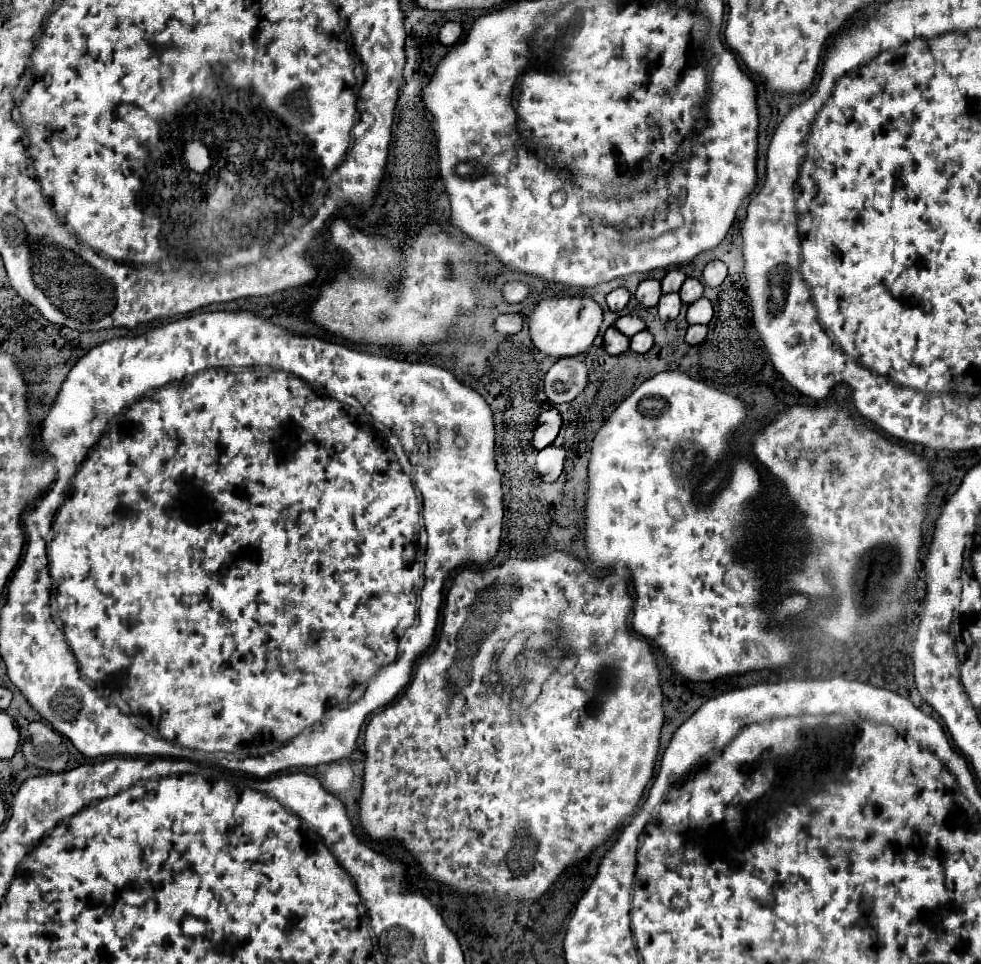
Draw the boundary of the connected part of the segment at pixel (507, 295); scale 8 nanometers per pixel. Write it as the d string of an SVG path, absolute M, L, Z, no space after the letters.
M512 281L502 287L502 297L508 303L520 303L526 295L528 295L528 285L524 285L520 281Z

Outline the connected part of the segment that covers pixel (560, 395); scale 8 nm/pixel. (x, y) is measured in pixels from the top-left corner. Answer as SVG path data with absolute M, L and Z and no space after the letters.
M576 357L558 359L544 377L544 393L552 403L570 403L588 383L588 369Z

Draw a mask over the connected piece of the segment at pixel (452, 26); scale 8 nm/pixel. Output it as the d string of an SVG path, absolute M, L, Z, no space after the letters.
M448 21L446 25L442 25L438 37L440 37L440 41L442 41L444 45L454 45L454 43L458 43L460 37L462 37L462 27L460 27L460 23Z

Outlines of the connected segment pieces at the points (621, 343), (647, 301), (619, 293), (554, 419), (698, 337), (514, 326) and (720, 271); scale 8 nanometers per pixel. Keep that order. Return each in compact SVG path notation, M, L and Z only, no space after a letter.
M610 327L604 333L604 349L608 355L620 355L620 353L628 351L628 345L630 345L630 339L626 335L622 335L616 327Z
M646 279L646 281L642 281L642 283L638 285L638 289L636 289L636 299L638 299L638 303L642 303L644 307L654 307L654 305L658 303L660 295L662 295L662 291L660 291L660 281L656 281L656 279Z
M614 289L614 291L610 291L608 297L606 297L610 311L622 311L622 309L626 307L628 299L630 299L630 293L628 293L626 289Z
M552 407L548 411L544 411L538 419L538 429L534 431L534 439L532 439L532 447L536 451L552 445L552 441L556 439L558 431L560 431L560 425L562 425L562 417L560 413Z
M690 325L688 331L686 331L686 341L688 341L690 345L698 345L698 343L704 341L706 331L708 331L706 325Z
M498 315L494 319L494 329L502 335L514 335L522 329L522 317L520 315Z
M710 261L706 267L704 267L704 273L702 273L706 285L710 287L718 287L724 279L726 279L726 265L722 261Z

